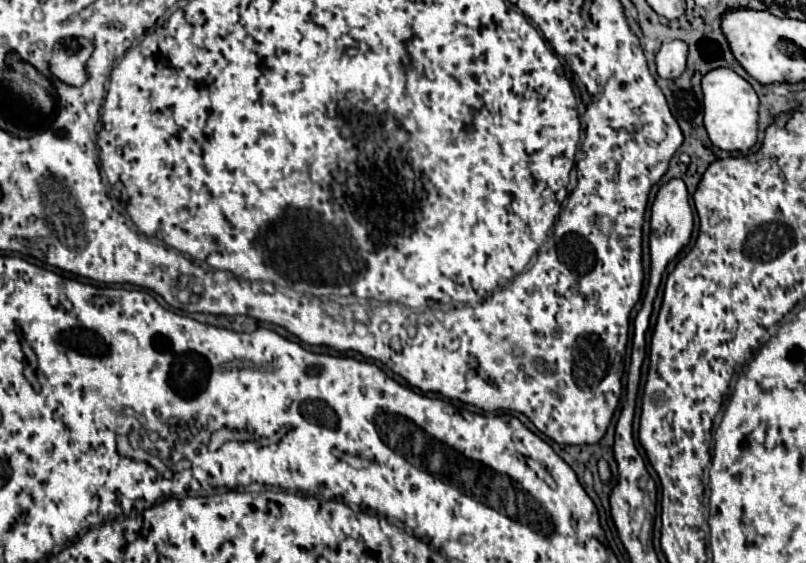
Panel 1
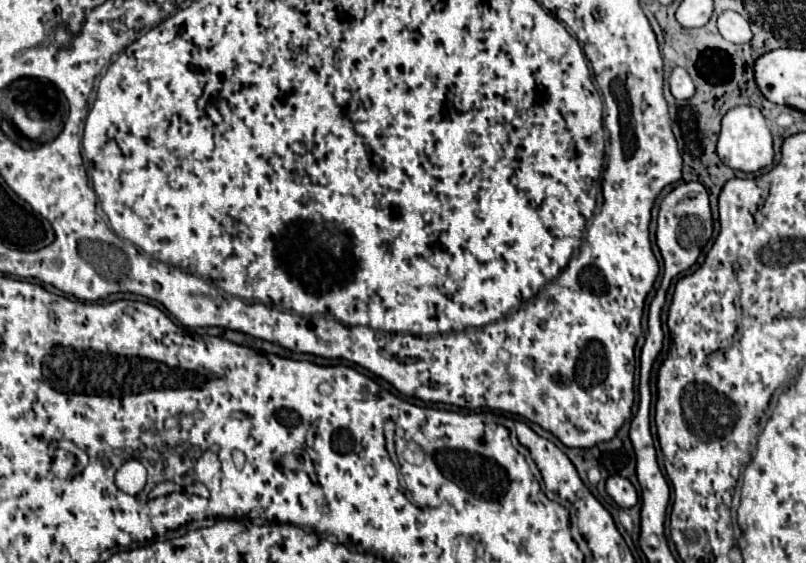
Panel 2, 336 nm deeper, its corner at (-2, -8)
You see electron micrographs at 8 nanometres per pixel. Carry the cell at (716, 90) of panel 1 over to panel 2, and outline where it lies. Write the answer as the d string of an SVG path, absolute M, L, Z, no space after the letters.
M736 106L728 110L722 118L722 130L718 136L718 156L720 160L742 172L758 172L772 164L774 150L772 150L772 136L768 130L768 124L758 108L754 106Z

